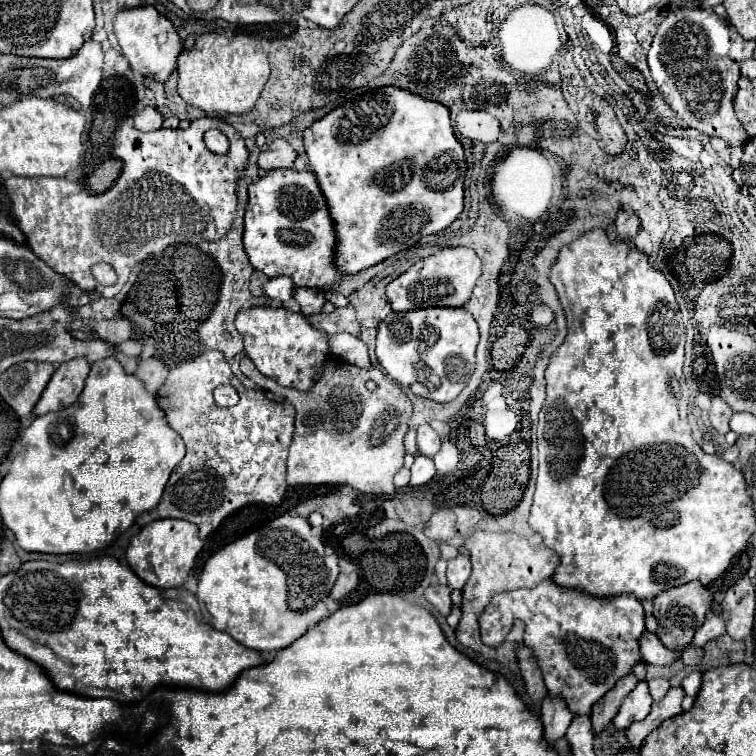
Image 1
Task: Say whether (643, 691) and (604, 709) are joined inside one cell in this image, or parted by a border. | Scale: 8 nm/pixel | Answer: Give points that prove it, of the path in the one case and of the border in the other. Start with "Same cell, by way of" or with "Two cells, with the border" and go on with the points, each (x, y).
Two cells, with the border (611, 728), (613, 718), (619, 713), (619, 708), (623, 705), (625, 698), (631, 690), (637, 687), (640, 681)

